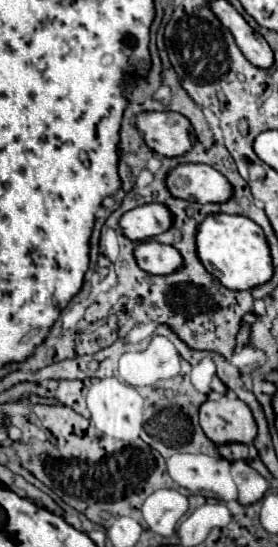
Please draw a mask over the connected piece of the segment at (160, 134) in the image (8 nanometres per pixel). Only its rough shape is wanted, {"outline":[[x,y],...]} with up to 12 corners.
{"outline":[[174,111],[140,113],[146,145],[180,157],[196,143],[190,121]]}

